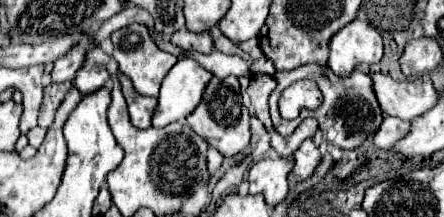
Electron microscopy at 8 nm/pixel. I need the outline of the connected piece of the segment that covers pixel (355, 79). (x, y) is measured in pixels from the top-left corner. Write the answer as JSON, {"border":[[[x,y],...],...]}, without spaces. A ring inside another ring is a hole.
{"border":[[[307,64],[307,66],[295,68],[293,72],[275,72],[275,80],[277,80],[277,88],[271,92],[271,98],[269,98],[271,120],[273,120],[275,130],[285,138],[295,132],[295,128],[301,124],[303,118],[315,118],[319,122],[319,128],[323,130],[323,138],[327,144],[333,144],[333,146],[339,146],[345,150],[355,150],[367,138],[371,138],[383,122],[383,112],[379,108],[379,102],[377,102],[375,90],[373,90],[373,80],[361,68],[355,68],[349,78],[341,78],[335,72],[331,72],[327,66]],[[301,78],[309,78],[309,80],[317,82],[319,90],[323,92],[323,104],[317,110],[305,112],[295,120],[283,120],[279,114],[279,104],[277,104],[281,90],[285,90],[287,86],[291,86],[291,82],[297,82]]]}

